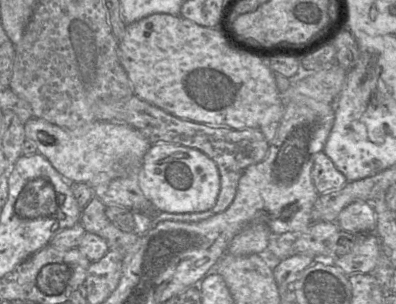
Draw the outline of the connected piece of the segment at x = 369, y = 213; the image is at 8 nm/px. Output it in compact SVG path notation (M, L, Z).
M354 202L335 221L341 230L353 234L375 233L376 213L371 202Z

